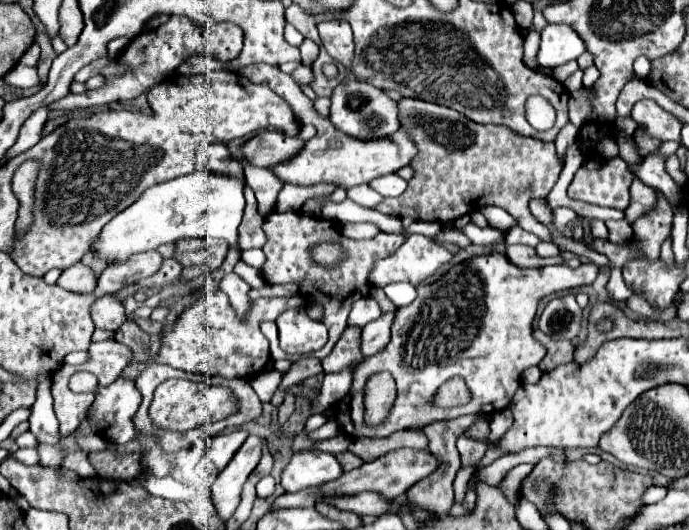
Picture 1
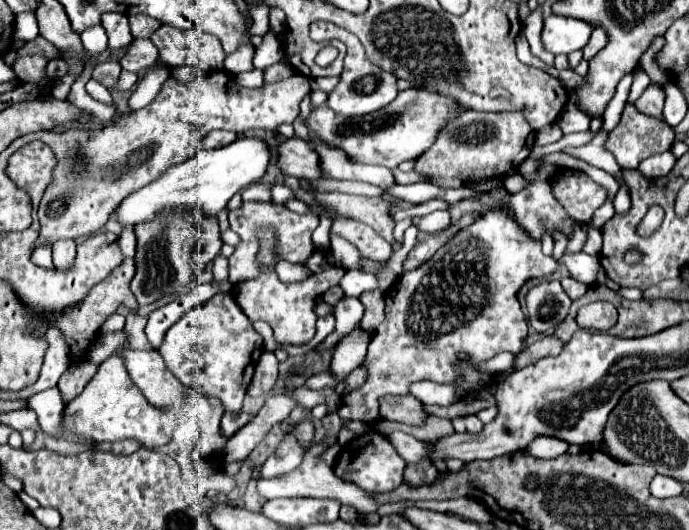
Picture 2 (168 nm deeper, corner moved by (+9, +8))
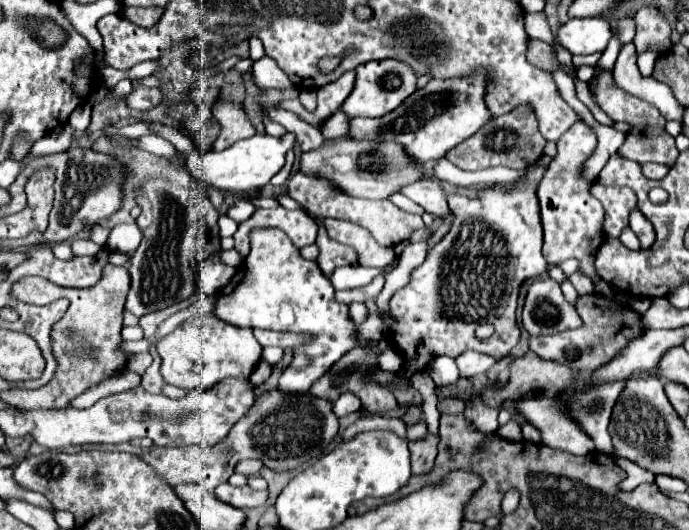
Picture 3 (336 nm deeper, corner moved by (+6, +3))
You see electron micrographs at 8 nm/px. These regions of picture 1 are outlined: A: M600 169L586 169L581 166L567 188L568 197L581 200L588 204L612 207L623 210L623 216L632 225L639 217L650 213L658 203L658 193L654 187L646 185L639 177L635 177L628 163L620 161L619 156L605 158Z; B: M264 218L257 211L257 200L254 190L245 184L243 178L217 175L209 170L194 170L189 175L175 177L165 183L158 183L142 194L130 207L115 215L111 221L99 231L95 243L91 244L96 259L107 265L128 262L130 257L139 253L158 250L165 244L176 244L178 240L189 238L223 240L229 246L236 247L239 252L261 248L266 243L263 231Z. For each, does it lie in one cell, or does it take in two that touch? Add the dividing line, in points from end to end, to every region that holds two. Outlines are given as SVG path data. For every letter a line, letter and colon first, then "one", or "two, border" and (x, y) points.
A: two, border (635, 177), (630, 183), (630, 198), (624, 210)
B: two, border (245, 184), (242, 188), (244, 207), (237, 229), (238, 245), (242, 251)

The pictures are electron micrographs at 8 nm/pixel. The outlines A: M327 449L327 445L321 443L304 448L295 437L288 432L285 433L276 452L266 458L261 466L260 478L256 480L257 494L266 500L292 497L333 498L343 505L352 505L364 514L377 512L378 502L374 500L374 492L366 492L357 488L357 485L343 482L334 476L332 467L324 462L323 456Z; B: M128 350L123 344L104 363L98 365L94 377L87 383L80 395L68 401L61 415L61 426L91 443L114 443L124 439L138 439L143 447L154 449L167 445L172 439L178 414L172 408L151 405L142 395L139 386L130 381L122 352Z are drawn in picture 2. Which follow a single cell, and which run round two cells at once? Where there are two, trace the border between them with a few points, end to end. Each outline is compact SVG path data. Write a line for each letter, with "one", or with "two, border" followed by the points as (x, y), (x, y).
A: two, border (306, 448), (299, 463), (292, 470), (271, 478), (260, 478)
B: one

